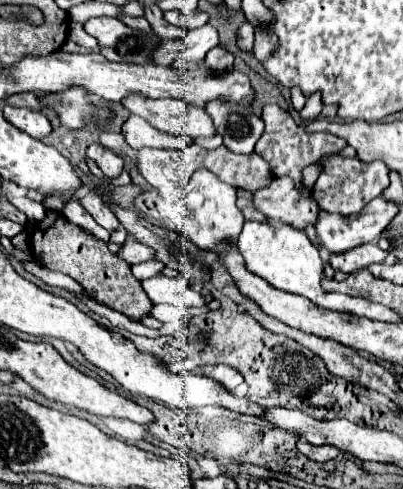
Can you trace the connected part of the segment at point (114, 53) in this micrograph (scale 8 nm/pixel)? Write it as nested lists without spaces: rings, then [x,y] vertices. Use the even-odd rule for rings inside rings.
[[[90,18],[84,30],[98,40],[100,54],[112,62],[148,64],[148,54],[154,50],[148,36],[128,28],[116,18]]]

